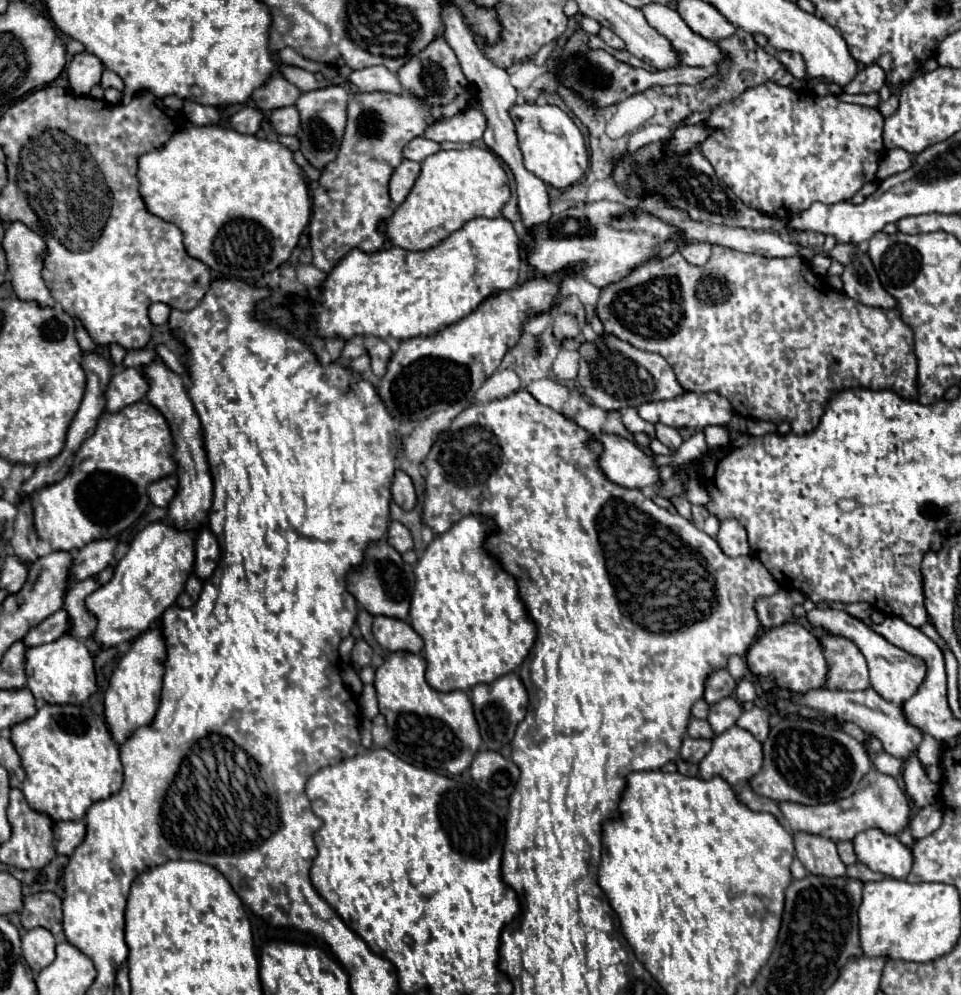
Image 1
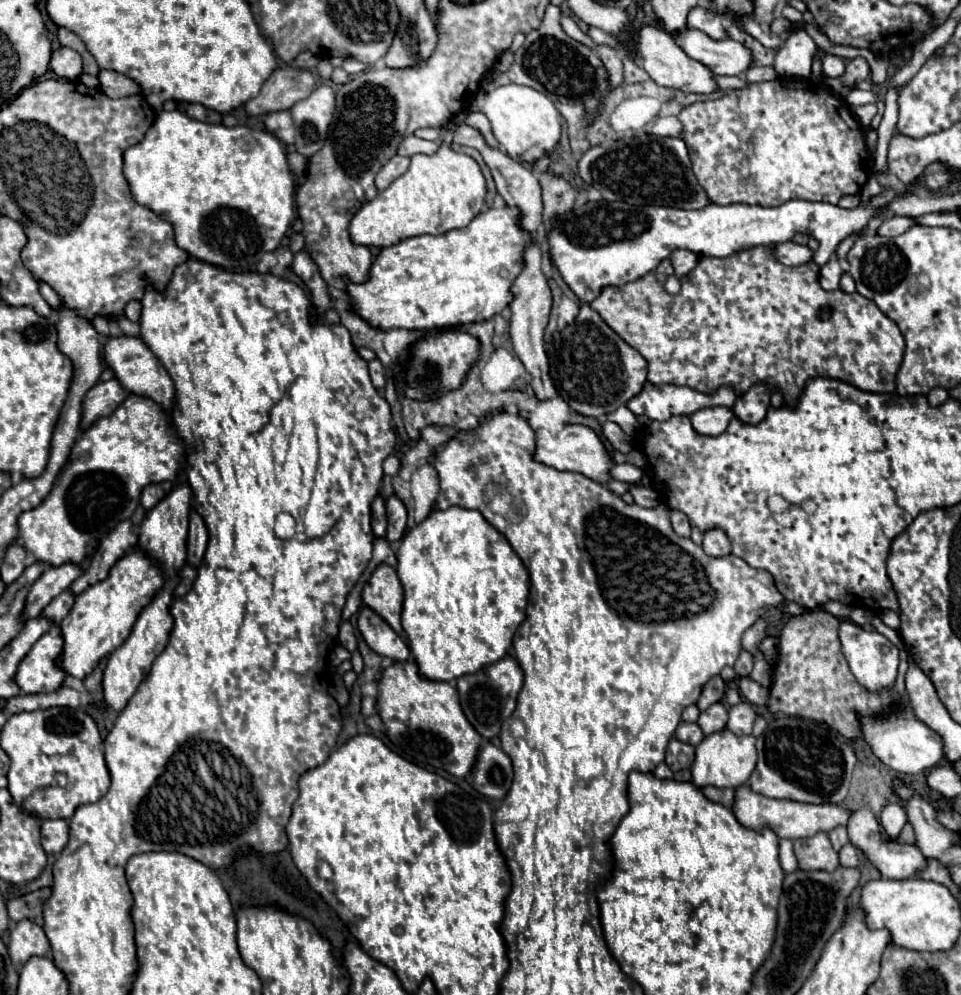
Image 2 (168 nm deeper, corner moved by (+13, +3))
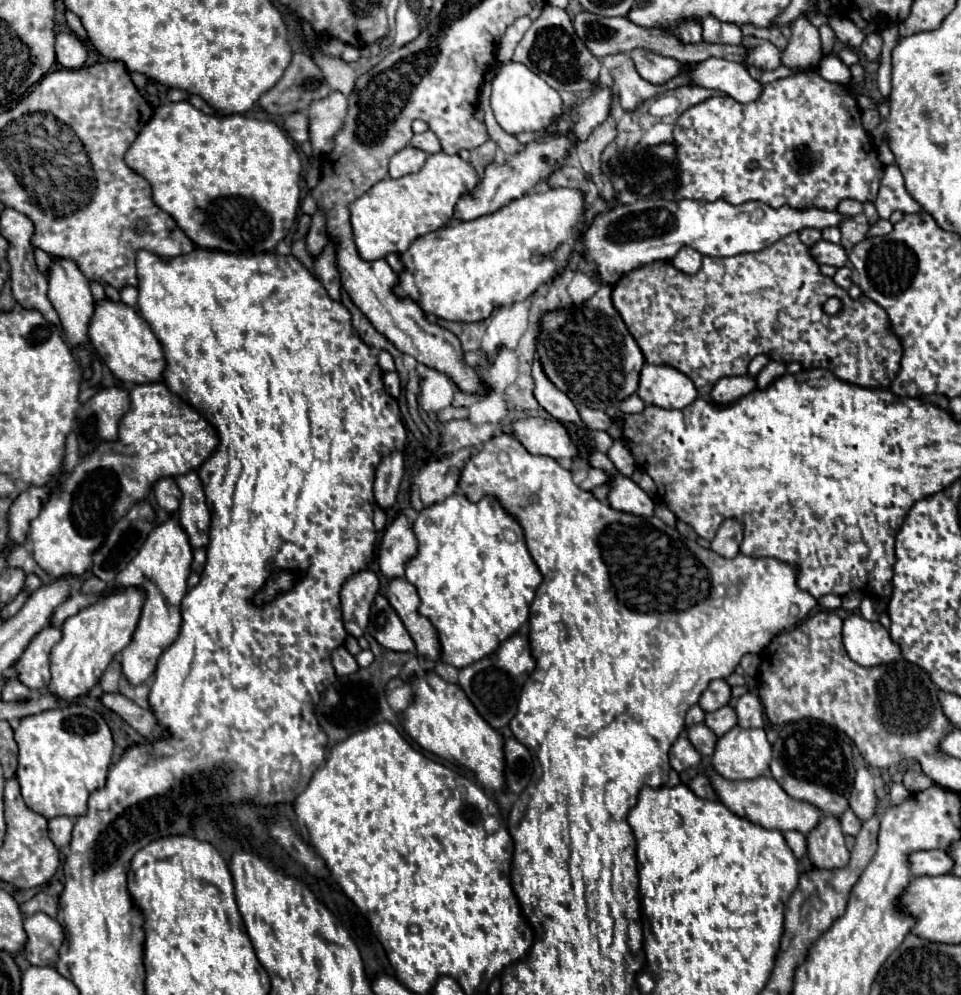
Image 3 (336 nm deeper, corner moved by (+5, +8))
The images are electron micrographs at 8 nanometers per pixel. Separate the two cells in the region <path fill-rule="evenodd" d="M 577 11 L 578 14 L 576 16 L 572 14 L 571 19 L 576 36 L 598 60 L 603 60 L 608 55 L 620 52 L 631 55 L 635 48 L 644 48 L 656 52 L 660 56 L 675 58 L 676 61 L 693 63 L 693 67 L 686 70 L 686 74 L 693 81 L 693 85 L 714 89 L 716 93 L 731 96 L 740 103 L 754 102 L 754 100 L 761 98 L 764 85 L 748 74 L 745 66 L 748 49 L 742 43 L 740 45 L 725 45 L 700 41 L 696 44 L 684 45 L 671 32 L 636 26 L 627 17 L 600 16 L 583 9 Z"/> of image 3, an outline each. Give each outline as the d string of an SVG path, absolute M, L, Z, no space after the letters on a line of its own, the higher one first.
M578 9L576 16L572 14L572 25L576 31L576 36L590 50L593 56L598 60L603 60L608 55L618 54L620 52L631 55L635 48L644 48L648 51L656 52L660 56L675 58L676 61L698 63L708 60L710 57L724 58L745 65L748 56L746 46L740 45L725 45L706 43L704 41L696 44L684 45L673 33L661 29L647 29L641 26L636 26L630 22L627 17L606 17L592 12L586 12L583 9Z
M714 57L703 62L693 63L693 67L686 70L686 74L693 81L693 85L714 89L716 93L731 96L740 103L754 102L754 100L761 98L764 88L759 80L754 79L748 73L747 67L741 63Z

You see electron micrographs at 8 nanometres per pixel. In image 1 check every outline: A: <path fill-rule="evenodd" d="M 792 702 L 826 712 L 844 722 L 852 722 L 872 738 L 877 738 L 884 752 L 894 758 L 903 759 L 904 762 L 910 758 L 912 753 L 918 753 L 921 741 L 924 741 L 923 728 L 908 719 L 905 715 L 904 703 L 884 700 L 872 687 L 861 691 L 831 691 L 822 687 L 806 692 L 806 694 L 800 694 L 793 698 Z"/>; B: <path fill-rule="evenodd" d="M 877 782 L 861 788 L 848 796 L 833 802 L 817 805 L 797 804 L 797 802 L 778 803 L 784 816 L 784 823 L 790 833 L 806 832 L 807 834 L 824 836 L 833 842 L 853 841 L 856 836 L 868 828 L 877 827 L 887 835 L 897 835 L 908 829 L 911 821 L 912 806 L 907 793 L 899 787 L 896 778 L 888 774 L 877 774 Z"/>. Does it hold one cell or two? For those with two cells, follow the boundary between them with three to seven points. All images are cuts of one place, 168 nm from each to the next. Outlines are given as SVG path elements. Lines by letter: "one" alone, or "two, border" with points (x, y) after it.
A: one
B: one

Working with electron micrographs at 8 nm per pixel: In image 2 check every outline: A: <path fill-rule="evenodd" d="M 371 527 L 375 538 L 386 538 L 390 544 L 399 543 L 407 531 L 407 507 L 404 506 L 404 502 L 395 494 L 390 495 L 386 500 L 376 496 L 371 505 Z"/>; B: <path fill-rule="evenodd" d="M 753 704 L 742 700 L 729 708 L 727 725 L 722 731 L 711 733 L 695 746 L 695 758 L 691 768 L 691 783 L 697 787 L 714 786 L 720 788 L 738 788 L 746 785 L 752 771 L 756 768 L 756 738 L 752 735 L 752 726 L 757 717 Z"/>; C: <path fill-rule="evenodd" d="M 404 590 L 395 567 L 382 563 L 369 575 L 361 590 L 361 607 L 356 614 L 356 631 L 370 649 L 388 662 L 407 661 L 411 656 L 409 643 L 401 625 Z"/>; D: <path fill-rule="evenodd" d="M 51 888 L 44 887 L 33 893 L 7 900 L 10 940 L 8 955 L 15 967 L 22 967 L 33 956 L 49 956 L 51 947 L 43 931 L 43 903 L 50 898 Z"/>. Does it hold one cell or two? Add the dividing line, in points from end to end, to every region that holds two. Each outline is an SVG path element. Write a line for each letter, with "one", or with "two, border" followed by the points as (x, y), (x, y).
A: two, border (385, 500), (384, 506), (387, 516), (385, 537)
B: two, border (725, 728), (733, 734), (751, 734)
C: two, border (362, 603), (365, 603), (400, 635), (404, 636)
D: two, border (12, 923), (28, 918), (42, 927)

